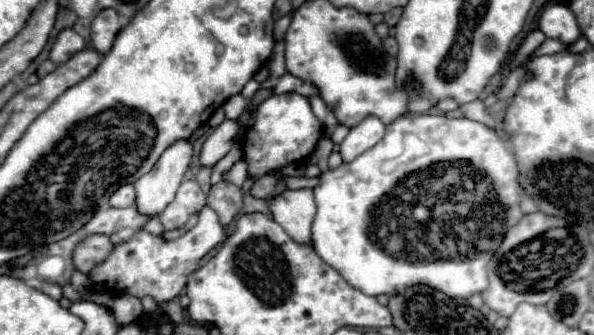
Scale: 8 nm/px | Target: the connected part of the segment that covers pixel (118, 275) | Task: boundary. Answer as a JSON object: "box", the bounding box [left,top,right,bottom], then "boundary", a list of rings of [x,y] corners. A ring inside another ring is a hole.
{"box":[88,207,224,303],"boundary":[[[204,207],[198,215],[198,223],[192,229],[188,229],[180,239],[168,243],[158,235],[138,231],[130,241],[116,245],[110,257],[92,273],[88,273],[88,277],[96,281],[98,289],[114,289],[138,297],[150,295],[156,303],[166,303],[180,295],[180,291],[186,287],[188,275],[198,269],[200,259],[208,251],[212,251],[214,245],[222,243],[224,237],[224,227],[218,221],[218,215],[210,207]]]}

